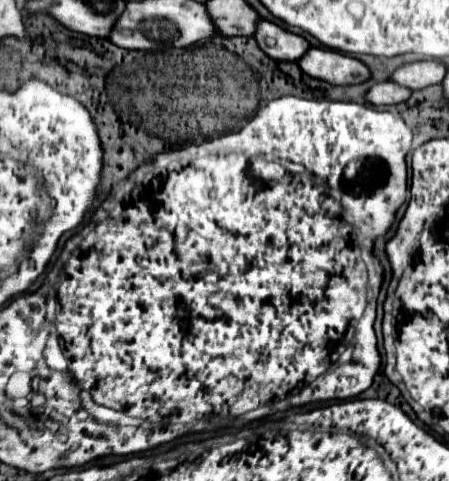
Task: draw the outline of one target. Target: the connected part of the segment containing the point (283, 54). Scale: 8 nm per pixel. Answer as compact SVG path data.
M265 19L257 21L253 37L257 45L277 61L297 61L309 49L309 43L301 35L289 33Z

